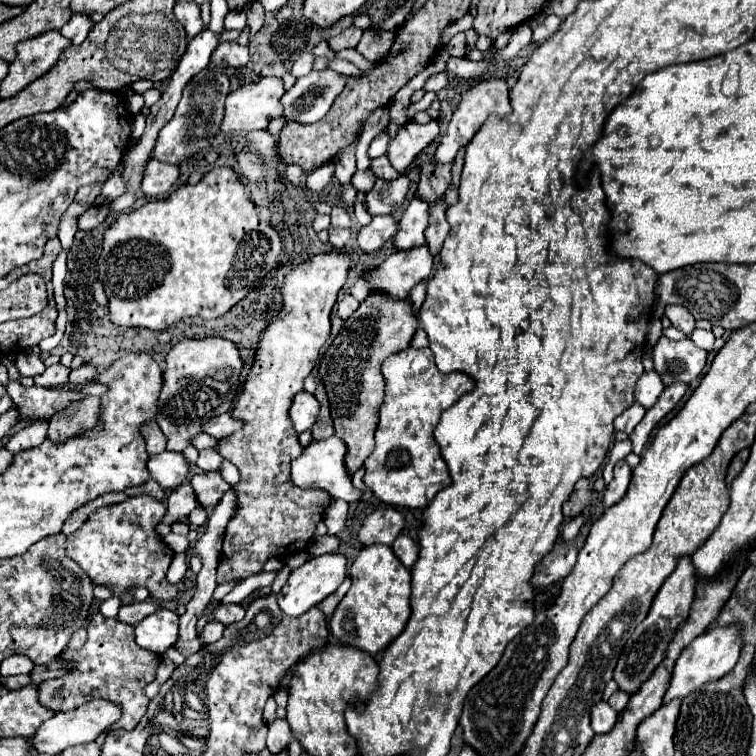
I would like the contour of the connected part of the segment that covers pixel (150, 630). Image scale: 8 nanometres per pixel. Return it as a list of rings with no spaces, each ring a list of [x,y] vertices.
[[[160,609],[136,625],[136,643],[154,653],[166,651],[178,639],[180,617],[176,611]]]

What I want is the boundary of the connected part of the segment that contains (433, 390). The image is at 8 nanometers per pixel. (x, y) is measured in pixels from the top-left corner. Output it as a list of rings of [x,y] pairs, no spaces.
[[[408,347],[394,353],[382,363],[382,371],[386,379],[386,397],[380,407],[376,447],[364,461],[364,483],[388,505],[424,509],[440,489],[452,483],[446,461],[440,457],[440,447],[434,439],[440,413],[452,407],[464,393],[470,393],[476,381],[460,371],[440,373],[428,347]]]

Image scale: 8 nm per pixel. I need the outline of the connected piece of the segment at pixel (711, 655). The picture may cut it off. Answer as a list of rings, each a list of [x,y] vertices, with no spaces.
[[[738,625],[728,627],[714,627],[702,635],[698,635],[686,649],[682,649],[674,671],[672,671],[672,681],[670,687],[664,695],[664,705],[670,703],[672,699],[684,699],[688,697],[688,693],[700,689],[700,685],[706,685],[708,681],[716,681],[720,677],[724,677],[726,673],[730,673],[740,657],[740,647],[742,647],[742,637],[740,637],[740,629],[736,629]]]

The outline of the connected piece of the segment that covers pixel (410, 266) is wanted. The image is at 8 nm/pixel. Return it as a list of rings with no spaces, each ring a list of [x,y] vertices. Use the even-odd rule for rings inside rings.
[[[428,245],[396,251],[386,257],[386,261],[372,275],[368,275],[368,279],[358,279],[350,293],[358,301],[364,301],[364,297],[368,297],[372,291],[384,291],[388,297],[404,299],[418,281],[430,277],[430,271],[432,255]]]

